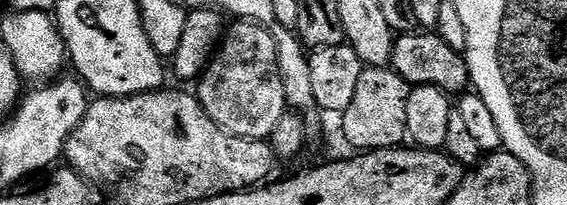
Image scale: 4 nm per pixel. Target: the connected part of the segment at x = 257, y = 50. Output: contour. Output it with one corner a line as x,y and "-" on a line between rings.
247,20
233,21
211,62
200,75
194,93
206,116
226,133
259,142
271,139
274,128
278,128
278,120
290,110
286,88
282,88
278,48
271,29

